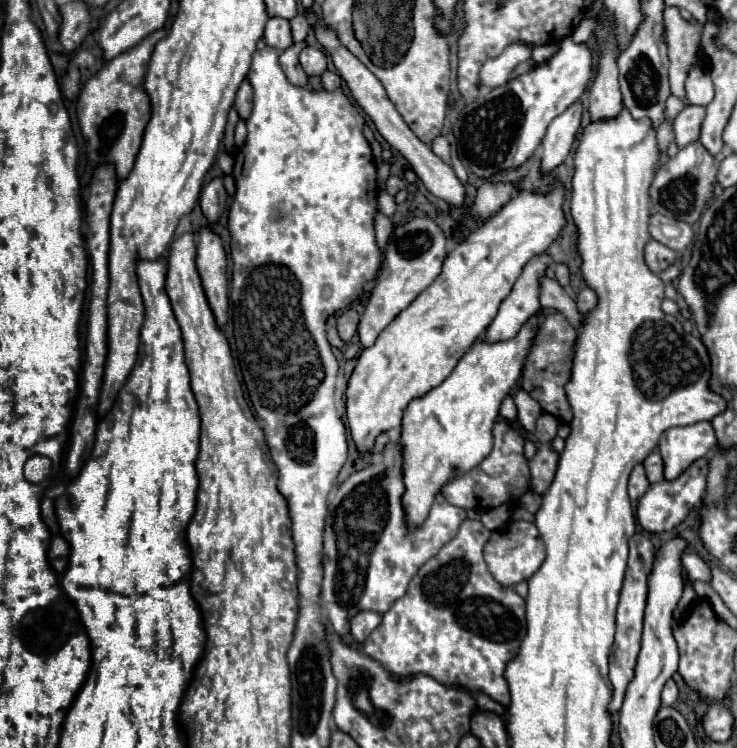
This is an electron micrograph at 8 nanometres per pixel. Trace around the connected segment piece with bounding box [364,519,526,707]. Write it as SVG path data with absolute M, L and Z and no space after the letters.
M464 519L462 525L460 525L458 535L456 535L450 543L446 543L446 545L440 549L440 553L438 553L436 557L432 557L426 565L420 567L418 575L410 581L408 593L406 593L402 599L398 599L398 601L384 613L384 621L380 623L380 627L374 629L372 635L364 641L364 653L366 653L368 657L372 657L374 661L378 661L394 679L406 681L406 679L410 679L410 677L422 673L422 675L428 675L428 677L436 679L438 683L442 683L442 685L446 685L446 687L462 687L462 689L466 689L466 691L470 691L470 693L480 691L480 693L488 695L490 699L498 701L500 705L508 707L508 705L510 705L510 693L508 693L508 685L506 685L506 679L504 679L504 669L506 669L506 665L518 655L520 643L522 643L522 639L524 639L524 635L526 635L524 597L520 597L520 595L514 591L514 587L504 587L504 585L500 585L500 583L492 577L492 573L488 571L488 567L486 567L486 563L484 563L484 557L482 557L482 549L484 549L484 545L486 545L488 539L490 539L490 531L484 529L484 525L482 525L480 521Z

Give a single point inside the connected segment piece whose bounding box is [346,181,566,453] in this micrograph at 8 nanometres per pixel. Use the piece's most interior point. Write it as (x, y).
(417, 351)

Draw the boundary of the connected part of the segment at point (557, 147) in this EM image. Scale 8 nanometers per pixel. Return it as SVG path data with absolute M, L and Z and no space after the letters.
M576 101L548 125L548 131L542 139L542 171L544 173L550 173L564 161L564 157L568 155L574 143L576 131L580 127L580 119L582 119L582 103Z

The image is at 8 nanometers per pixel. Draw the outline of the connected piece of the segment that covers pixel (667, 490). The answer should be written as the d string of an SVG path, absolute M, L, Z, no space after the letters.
M702 457L702 459L694 461L680 477L676 477L672 481L652 483L648 493L638 501L638 507L636 507L638 523L650 533L672 531L674 527L678 527L688 517L688 513L702 503L704 489L706 489L706 473L708 473L708 459Z

